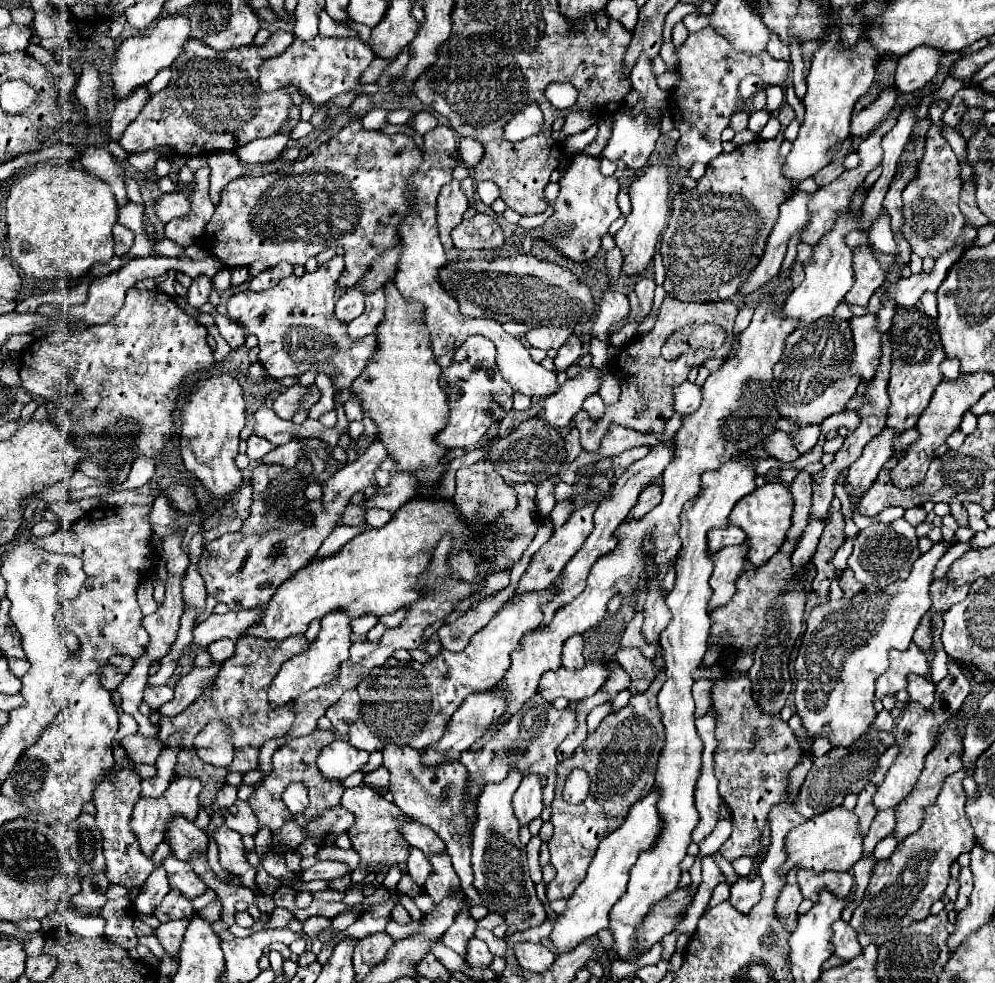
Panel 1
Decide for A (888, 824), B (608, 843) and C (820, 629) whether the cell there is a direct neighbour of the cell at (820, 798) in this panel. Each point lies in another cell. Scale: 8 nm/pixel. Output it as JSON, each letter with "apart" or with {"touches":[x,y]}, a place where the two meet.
{"A":"apart","B":"apart","C":{"touches":[870,724]}}

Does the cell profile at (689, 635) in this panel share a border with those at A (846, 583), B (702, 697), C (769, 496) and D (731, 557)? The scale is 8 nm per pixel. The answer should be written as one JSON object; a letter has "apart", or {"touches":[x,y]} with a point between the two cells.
{"A":"apart","B":{"touches":[693,701]},"C":{"touches":[736,502]},"D":{"touches":[709,583]}}

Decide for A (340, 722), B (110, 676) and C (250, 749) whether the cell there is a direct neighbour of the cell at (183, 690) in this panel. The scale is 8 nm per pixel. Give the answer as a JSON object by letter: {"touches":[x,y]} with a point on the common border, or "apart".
{"A":"apart","B":"apart","C":{"touches":[182,710]}}

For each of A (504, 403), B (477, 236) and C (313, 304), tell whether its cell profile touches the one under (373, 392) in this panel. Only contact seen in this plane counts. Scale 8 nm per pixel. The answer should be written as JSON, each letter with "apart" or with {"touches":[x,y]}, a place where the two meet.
{"A":{"touches":[447,413]},"B":"apart","C":{"touches":[370,360]}}

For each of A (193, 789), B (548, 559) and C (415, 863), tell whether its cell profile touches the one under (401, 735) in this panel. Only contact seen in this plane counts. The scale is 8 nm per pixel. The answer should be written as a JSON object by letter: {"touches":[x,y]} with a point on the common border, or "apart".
{"A":"apart","B":{"touches":[534,590]},"C":"apart"}

